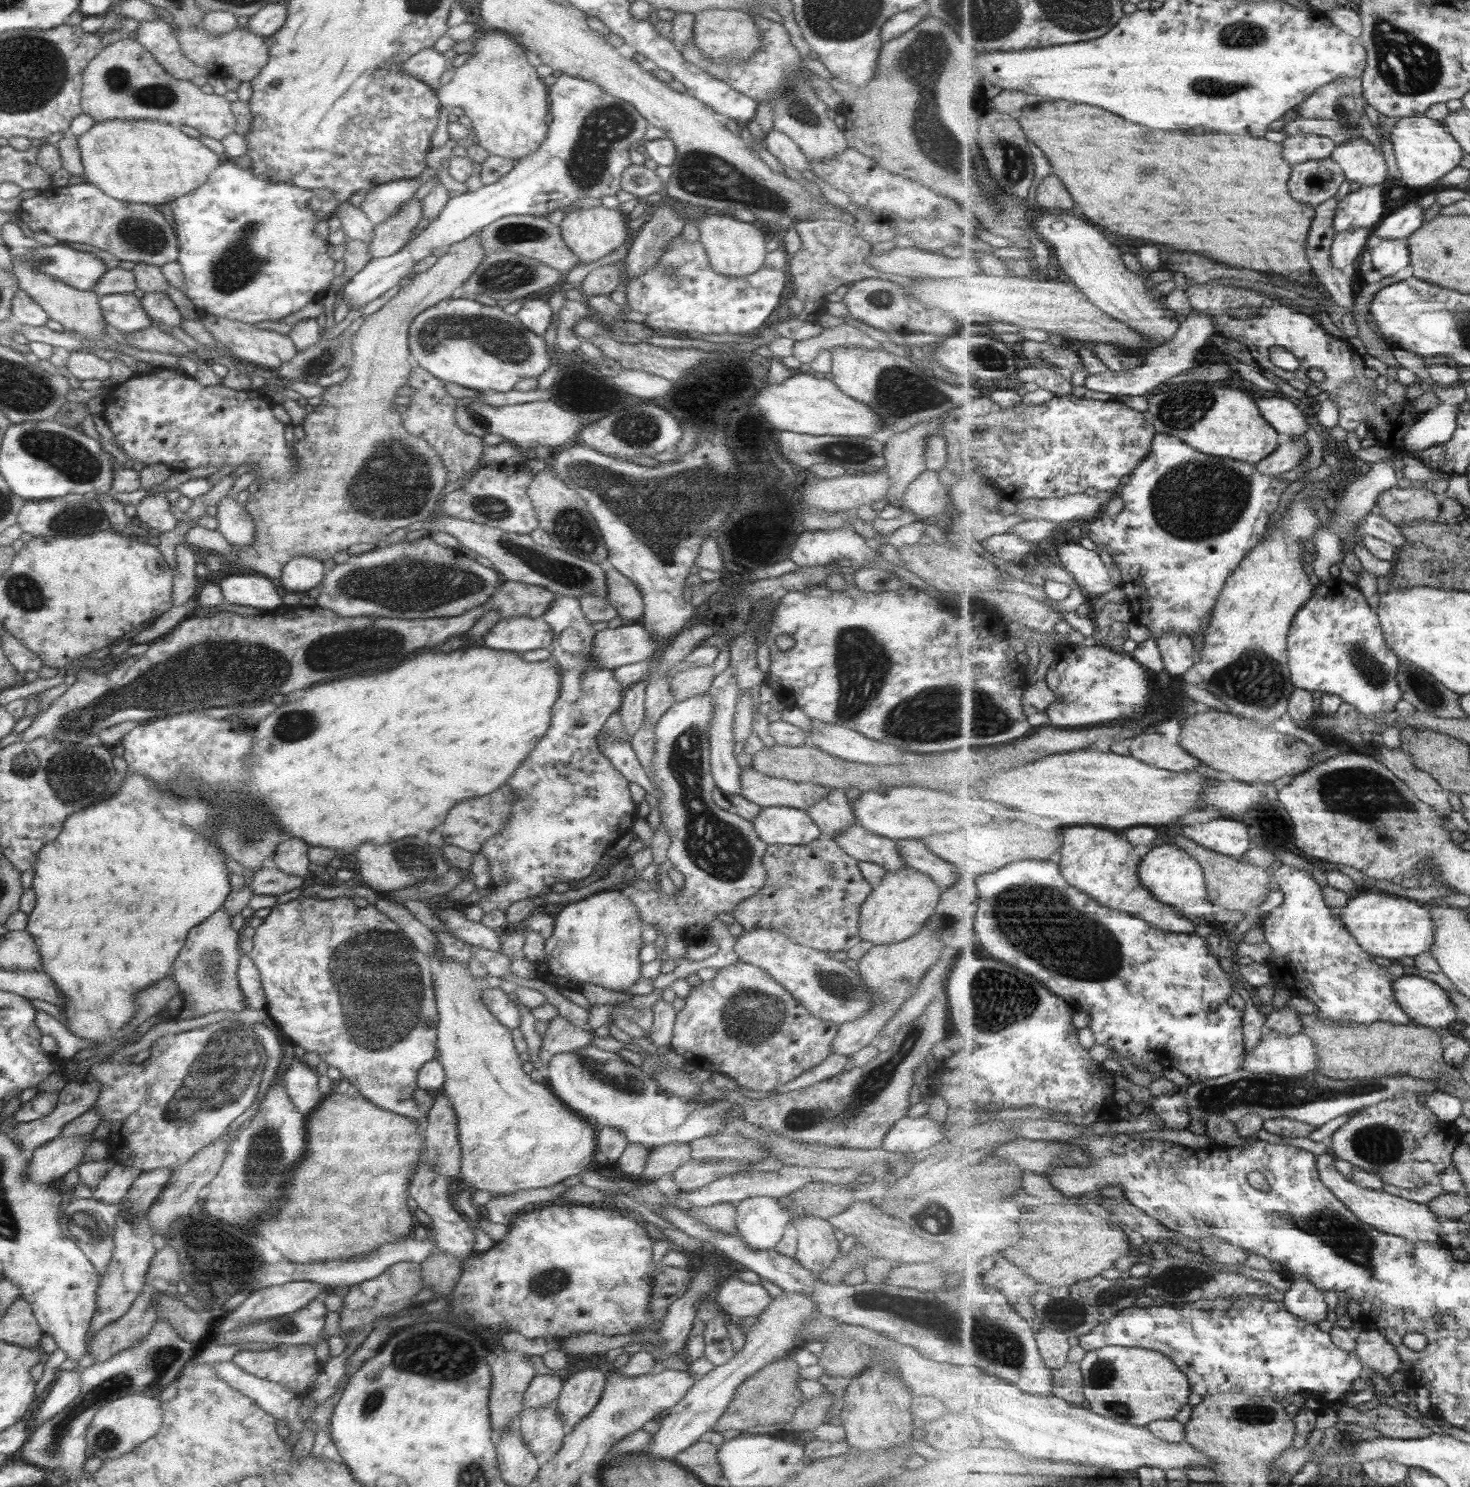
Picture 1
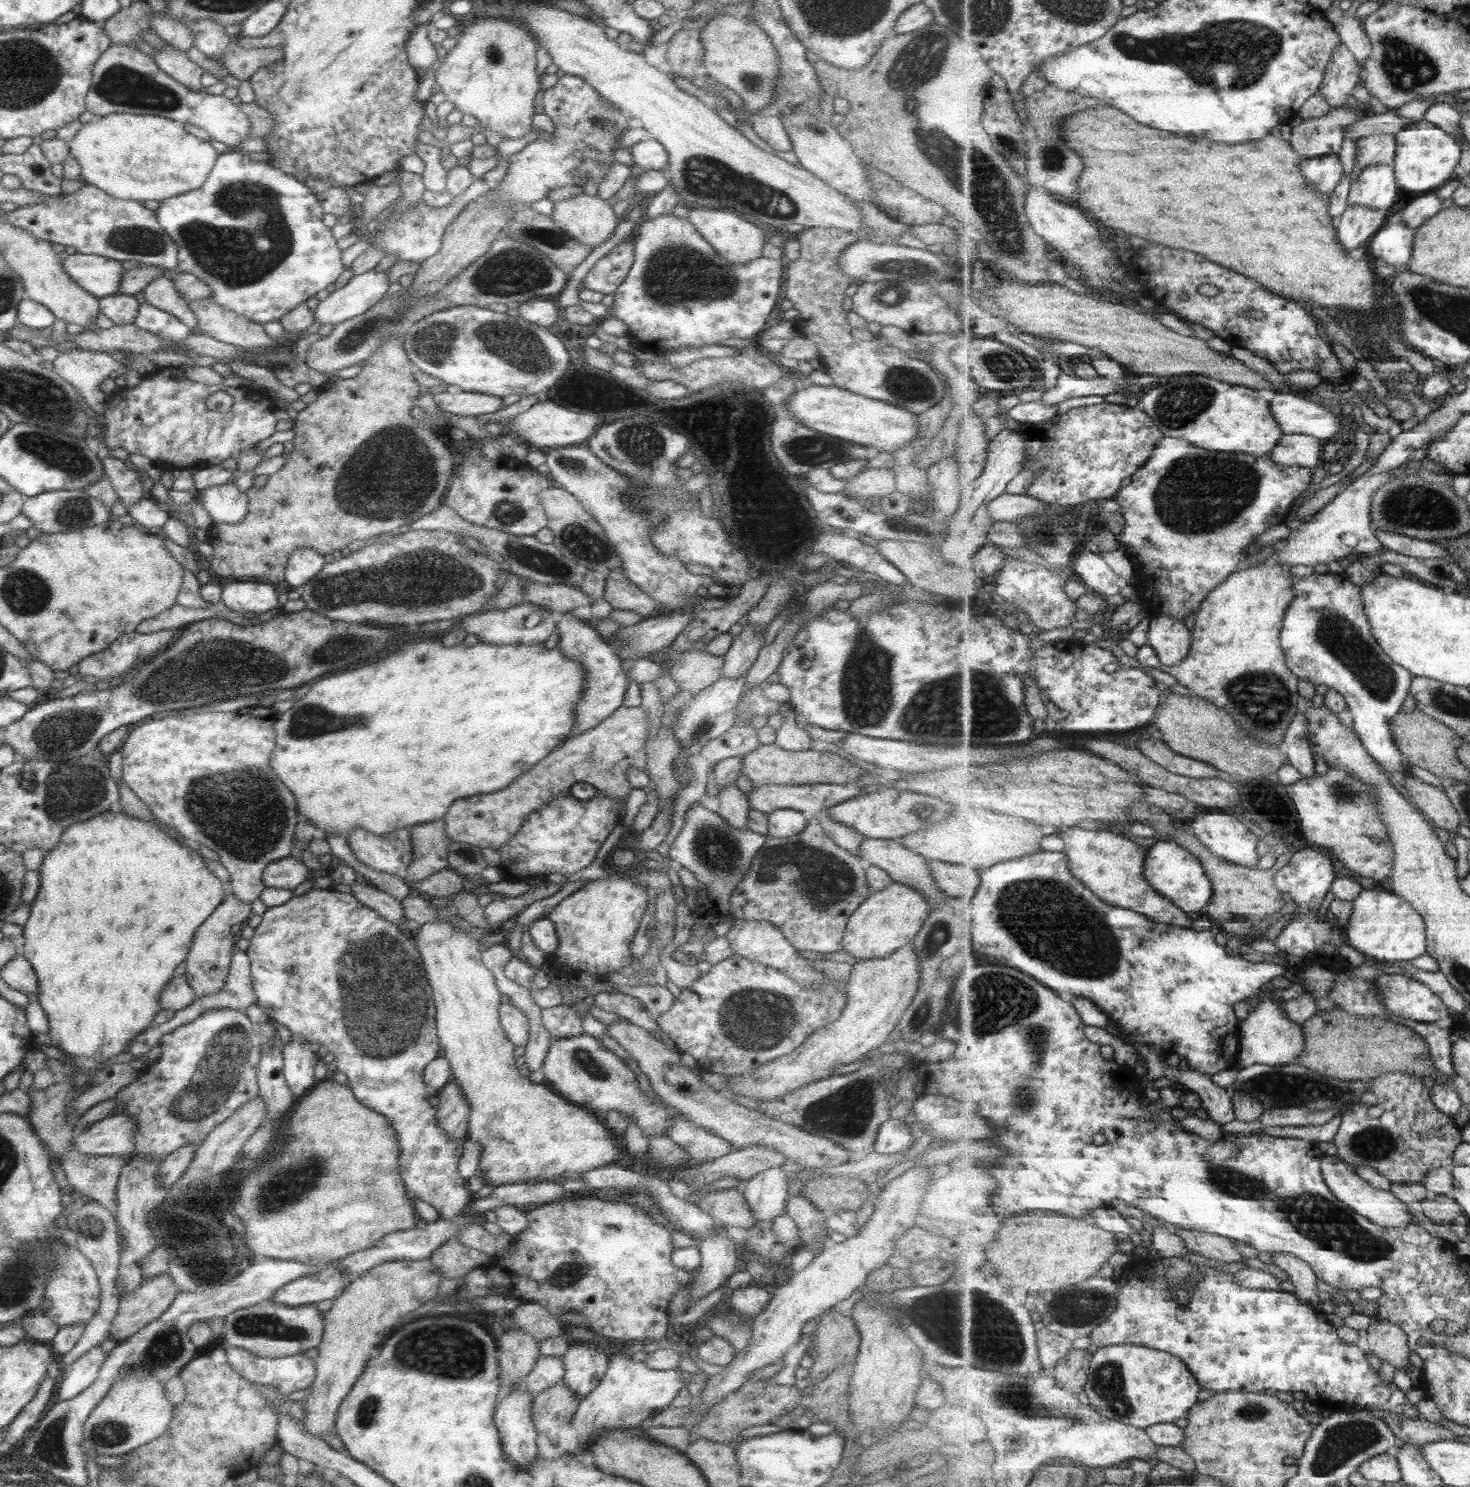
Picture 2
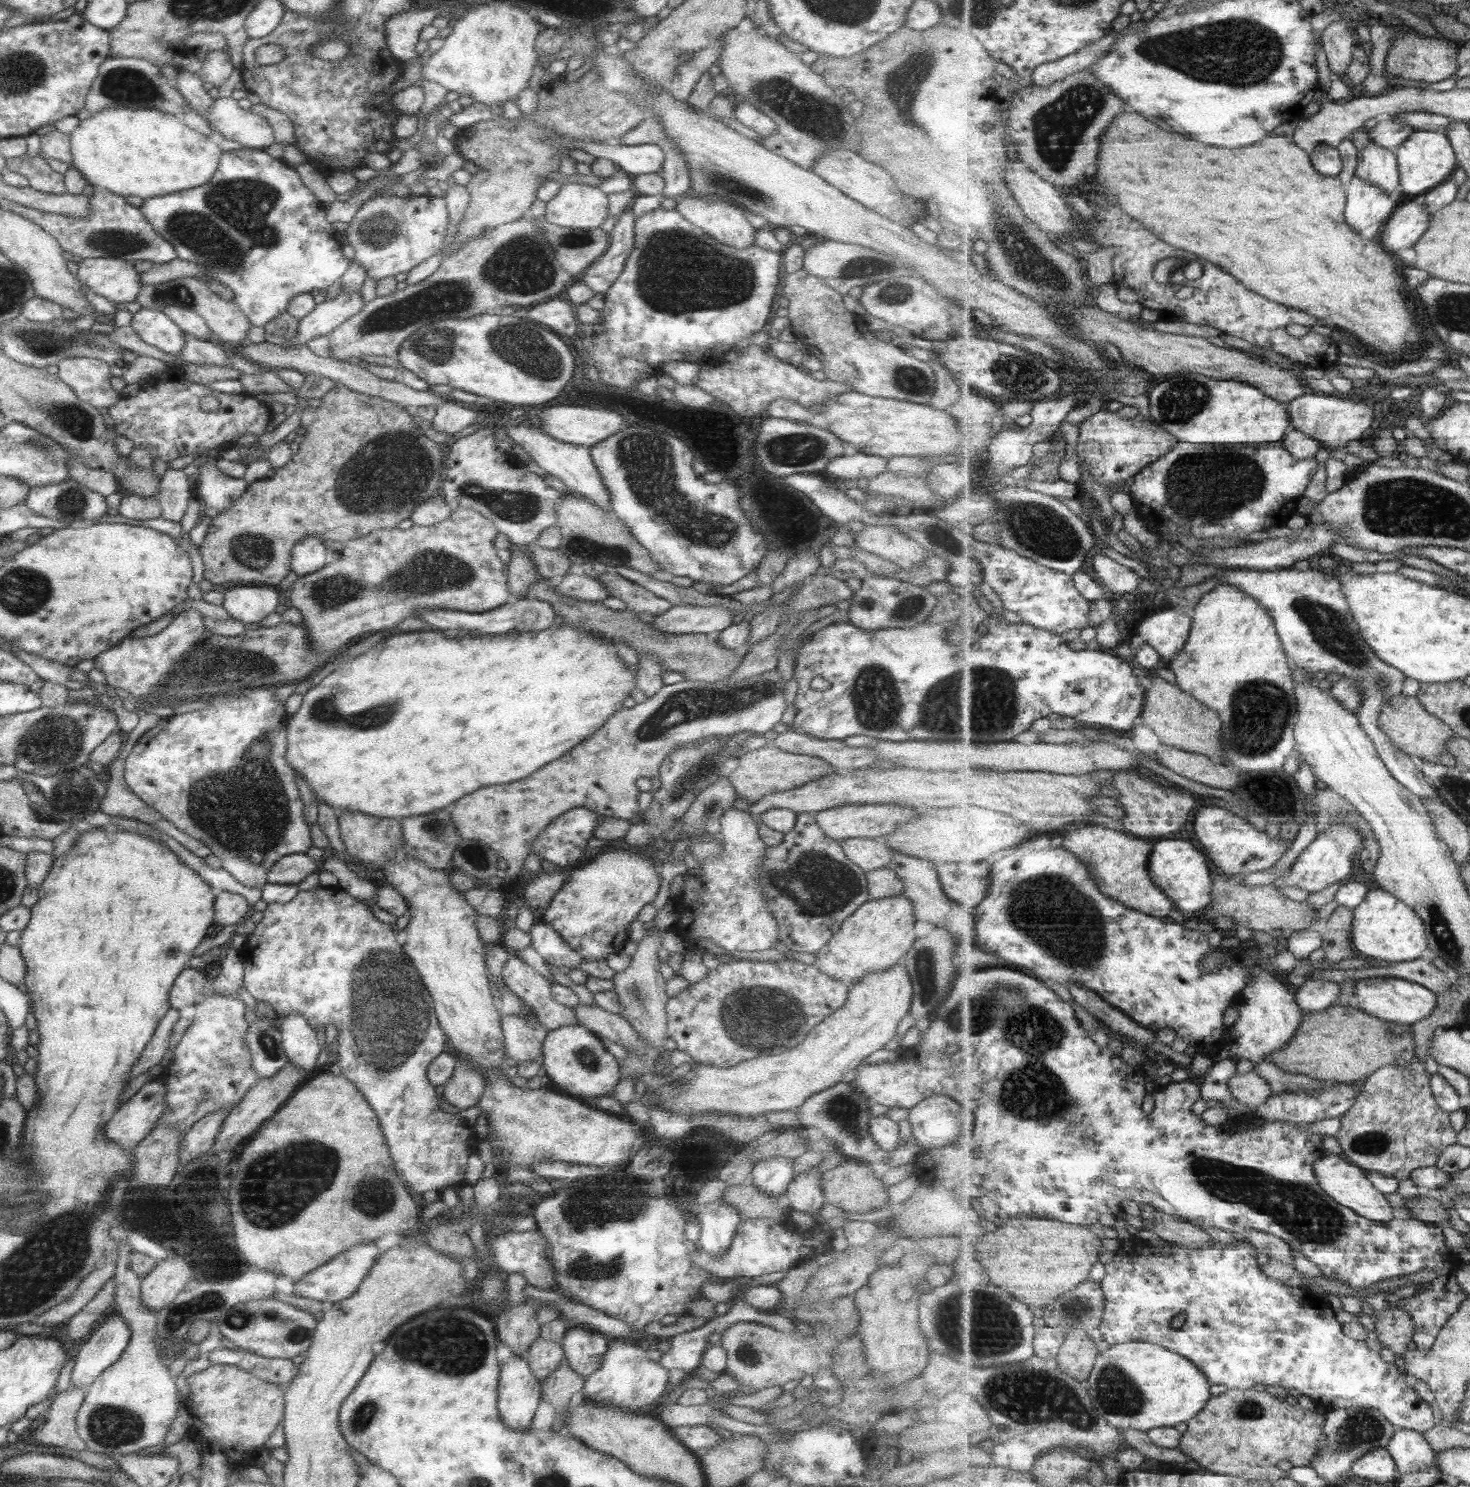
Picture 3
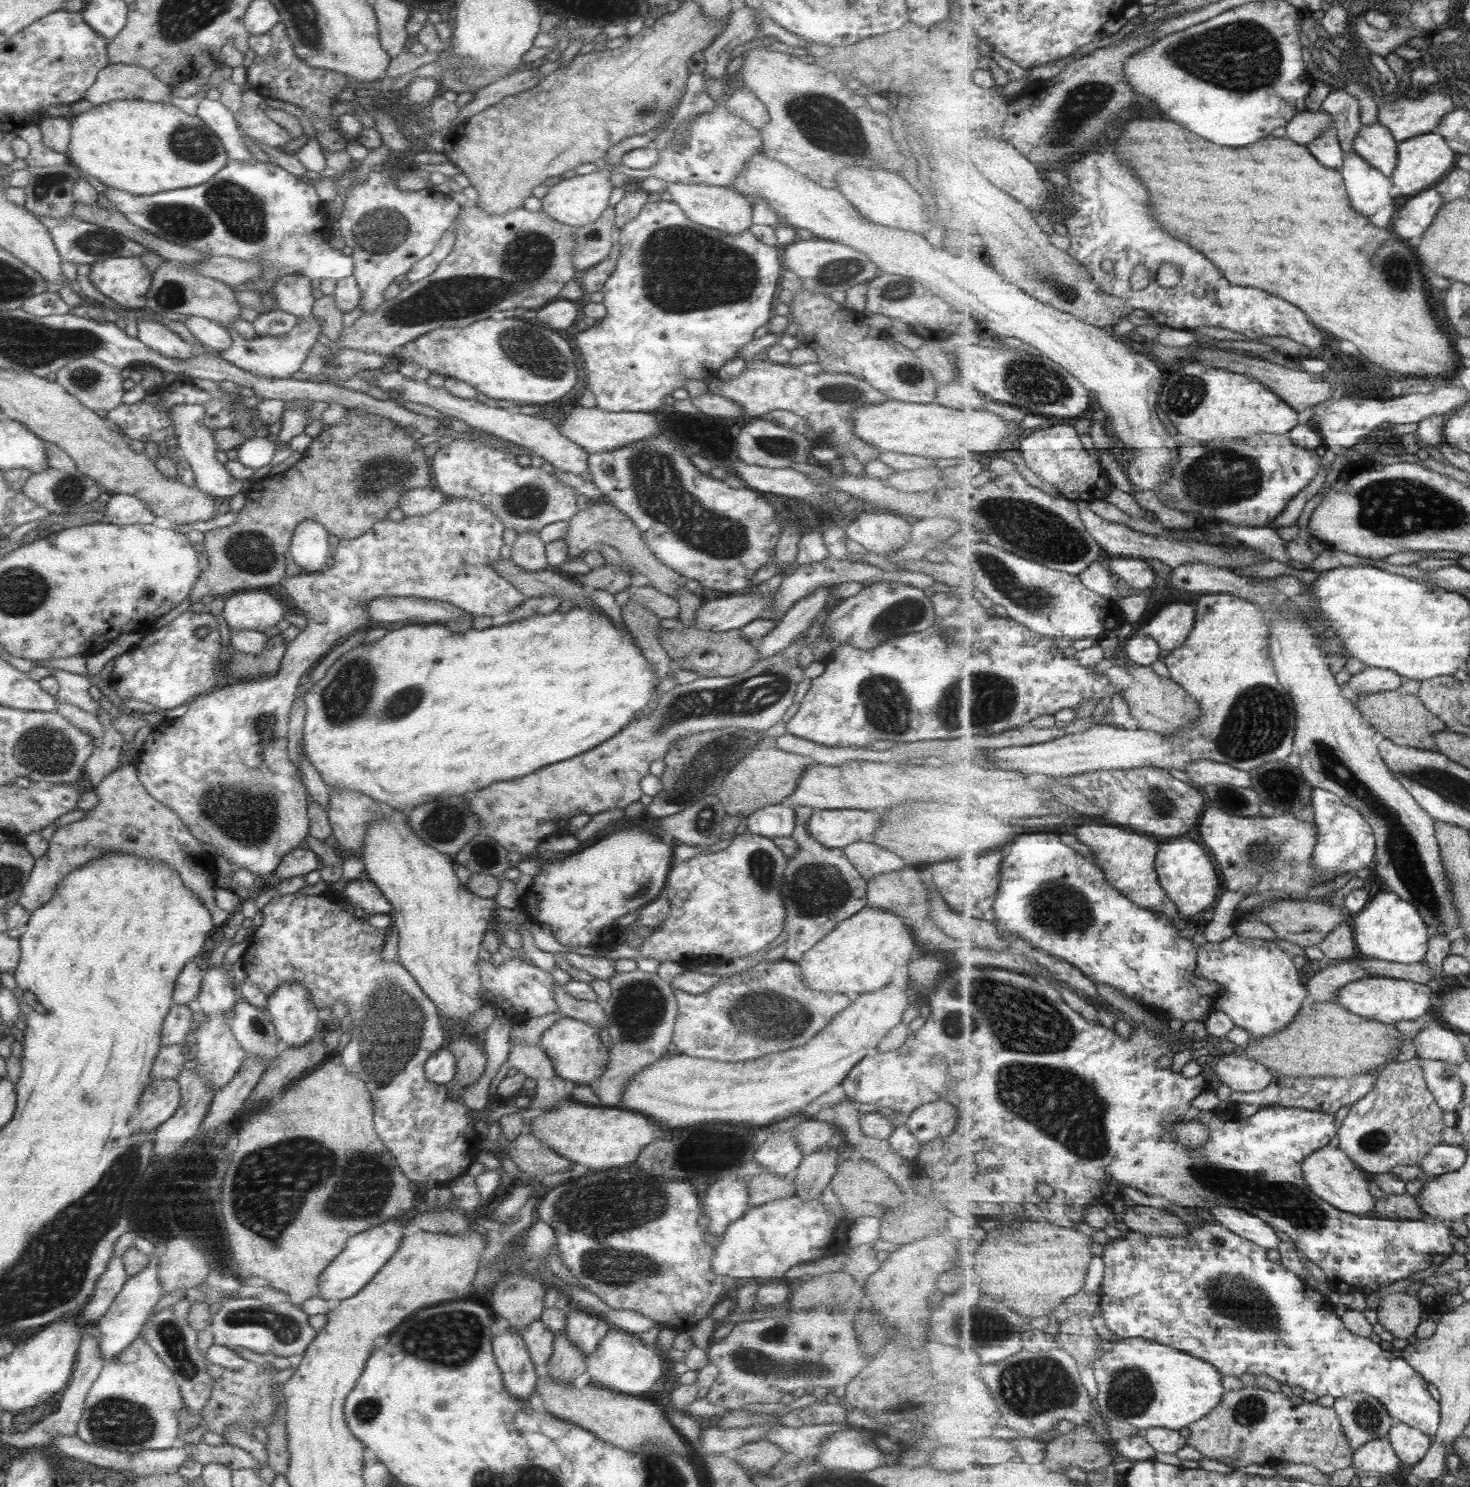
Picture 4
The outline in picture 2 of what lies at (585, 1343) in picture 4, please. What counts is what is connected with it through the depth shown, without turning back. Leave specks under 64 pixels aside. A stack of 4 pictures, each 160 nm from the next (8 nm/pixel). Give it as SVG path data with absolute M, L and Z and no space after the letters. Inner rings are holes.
M567 1346L567 1351L560 1357L564 1368L562 1383L574 1392L577 1400L587 1396L599 1384L606 1371L607 1353L601 1347Z

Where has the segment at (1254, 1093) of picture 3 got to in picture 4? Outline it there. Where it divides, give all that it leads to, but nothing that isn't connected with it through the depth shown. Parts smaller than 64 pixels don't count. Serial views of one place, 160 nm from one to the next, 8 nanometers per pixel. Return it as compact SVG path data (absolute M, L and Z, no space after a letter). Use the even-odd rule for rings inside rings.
M1238 1051L1231 1055L1221 1055L1212 1067L1223 1084L1233 1091L1259 1092L1275 1078L1264 1064L1251 1060Z

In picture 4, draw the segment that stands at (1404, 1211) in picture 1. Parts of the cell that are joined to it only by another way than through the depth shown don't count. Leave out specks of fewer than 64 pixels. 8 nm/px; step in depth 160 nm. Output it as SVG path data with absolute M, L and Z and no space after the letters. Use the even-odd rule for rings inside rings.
M1326 1146L1303 1161L1303 1174L1313 1193L1318 1194L1335 1208L1351 1214L1374 1216L1376 1198L1369 1190L1369 1178L1365 1171L1340 1146Z

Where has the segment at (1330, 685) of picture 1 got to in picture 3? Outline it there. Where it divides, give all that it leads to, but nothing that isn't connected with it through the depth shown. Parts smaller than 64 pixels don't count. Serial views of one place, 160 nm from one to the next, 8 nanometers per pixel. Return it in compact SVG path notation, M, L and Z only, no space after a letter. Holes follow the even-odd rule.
M1292 567L1271 571L1222 571L1221 581L1217 584L1230 584L1243 590L1255 600L1259 600L1274 617L1279 638L1292 665L1308 672L1339 674L1343 679L1354 678L1358 682L1362 688L1362 707L1357 715L1390 773L1419 798L1441 798L1431 779L1415 768L1411 755L1403 752L1379 724L1383 705L1403 692L1403 684L1408 676L1383 660L1362 638L1351 605L1343 594L1339 574L1320 569L1297 570Z

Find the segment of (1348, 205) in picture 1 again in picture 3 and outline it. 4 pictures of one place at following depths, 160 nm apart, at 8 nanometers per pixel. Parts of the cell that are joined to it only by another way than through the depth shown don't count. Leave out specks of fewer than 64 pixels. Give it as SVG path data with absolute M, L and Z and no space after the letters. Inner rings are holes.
M1370 141L1370 143L1358 154L1356 176L1372 182L1372 184L1382 188L1382 191L1387 194L1393 194L1393 192L1397 190L1397 186L1401 184L1397 151L1387 150L1383 148L1381 144Z

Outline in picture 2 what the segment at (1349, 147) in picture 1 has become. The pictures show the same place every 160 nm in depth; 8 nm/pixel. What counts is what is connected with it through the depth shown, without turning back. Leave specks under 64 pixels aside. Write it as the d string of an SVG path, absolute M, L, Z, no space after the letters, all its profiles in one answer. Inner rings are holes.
M1393 133L1360 138L1355 147L1355 158L1362 171L1372 164L1393 165L1395 162L1397 143Z

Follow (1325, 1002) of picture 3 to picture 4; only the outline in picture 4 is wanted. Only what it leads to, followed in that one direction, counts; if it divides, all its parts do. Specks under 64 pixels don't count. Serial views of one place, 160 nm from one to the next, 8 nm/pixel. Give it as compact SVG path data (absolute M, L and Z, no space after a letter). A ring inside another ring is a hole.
M1341 963L1329 965L1310 979L1306 980L1306 987L1314 1002L1334 1002L1338 997L1338 990L1350 982L1371 977L1372 974L1361 965Z

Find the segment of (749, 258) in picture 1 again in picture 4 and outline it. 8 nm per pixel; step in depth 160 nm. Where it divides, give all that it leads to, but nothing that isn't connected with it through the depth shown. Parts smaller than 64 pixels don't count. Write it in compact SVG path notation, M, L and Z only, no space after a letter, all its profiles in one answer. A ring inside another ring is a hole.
M666 183L664 190L669 192L670 201L681 209L687 220L699 226L717 230L729 236L735 236L751 226L751 202L730 187Z

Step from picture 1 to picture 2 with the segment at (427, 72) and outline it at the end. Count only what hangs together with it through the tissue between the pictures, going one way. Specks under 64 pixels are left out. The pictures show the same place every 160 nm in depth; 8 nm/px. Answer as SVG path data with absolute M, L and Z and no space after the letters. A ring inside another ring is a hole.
M420 24L416 26L404 44L407 62L411 68L421 68L421 70L431 69L431 64L439 60L436 46L427 38L427 33L431 24Z

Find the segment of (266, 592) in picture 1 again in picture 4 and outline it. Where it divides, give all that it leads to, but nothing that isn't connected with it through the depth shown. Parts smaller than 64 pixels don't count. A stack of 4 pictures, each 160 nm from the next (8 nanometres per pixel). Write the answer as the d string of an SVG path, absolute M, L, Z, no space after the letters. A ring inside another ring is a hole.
M258 590L241 591L229 596L222 606L221 616L229 631L254 630L262 632L283 618L283 606Z

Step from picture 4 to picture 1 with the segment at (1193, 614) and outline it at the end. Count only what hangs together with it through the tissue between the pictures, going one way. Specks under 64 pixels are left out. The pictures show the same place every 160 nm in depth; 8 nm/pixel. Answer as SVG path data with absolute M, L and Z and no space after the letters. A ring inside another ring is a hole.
M1170 632L1157 640L1166 670L1171 675L1182 675L1194 667L1195 644L1187 634Z

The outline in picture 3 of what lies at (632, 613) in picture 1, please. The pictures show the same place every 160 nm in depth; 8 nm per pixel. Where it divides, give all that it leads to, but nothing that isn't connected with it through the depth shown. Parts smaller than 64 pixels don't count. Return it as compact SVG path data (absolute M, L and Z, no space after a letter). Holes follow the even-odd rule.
M615 572L601 573L599 581L605 587L608 596L623 602L625 610L634 613L645 612L654 617L671 608L666 600L655 596L641 585L631 582Z

